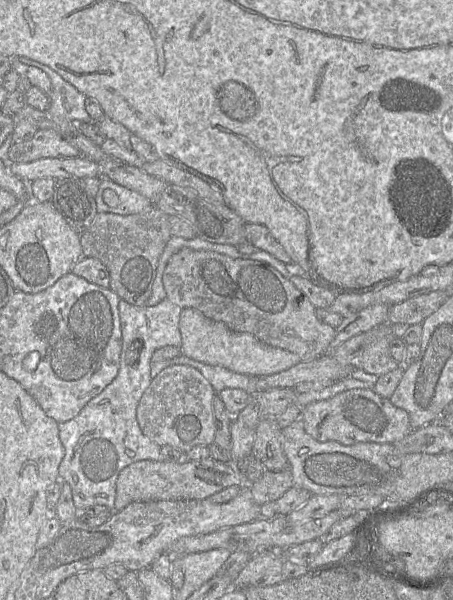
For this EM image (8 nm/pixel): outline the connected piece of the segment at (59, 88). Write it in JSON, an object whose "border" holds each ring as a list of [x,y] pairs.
{"border":[[[20,56],[17,58],[27,65],[41,69],[48,75],[52,88],[49,94],[50,106],[46,111],[52,118],[63,118],[77,124],[93,122],[86,111],[86,96],[83,93],[65,81],[49,66],[28,57]]]}

